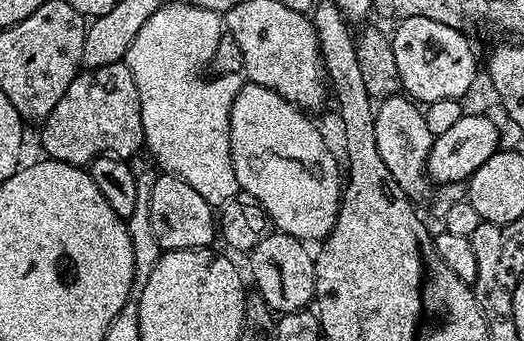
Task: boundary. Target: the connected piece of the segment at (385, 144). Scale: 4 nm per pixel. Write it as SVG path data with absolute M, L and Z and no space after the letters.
M397 93L377 104L374 117L376 149L379 150L381 160L410 200L425 200L432 191L431 180L426 174L426 162L435 136L428 131L425 110L415 100Z

